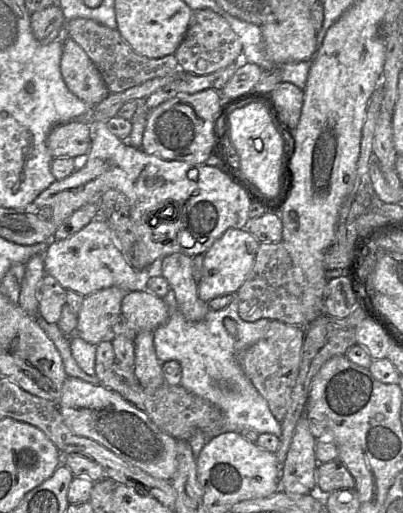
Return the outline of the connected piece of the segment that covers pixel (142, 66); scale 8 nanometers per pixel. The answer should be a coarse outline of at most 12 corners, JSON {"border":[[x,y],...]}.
{"border":[[88,18],[65,33],[99,70],[110,93],[177,73],[175,54],[148,58],[117,29]]}

